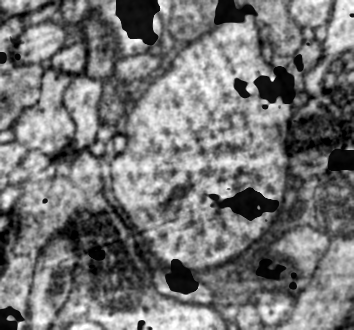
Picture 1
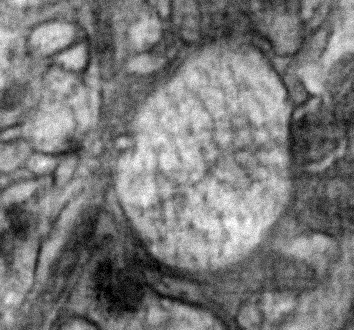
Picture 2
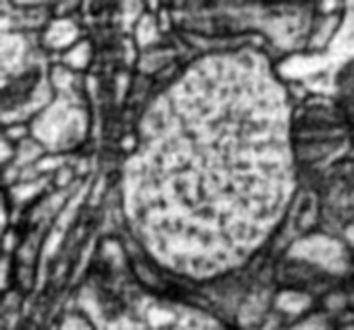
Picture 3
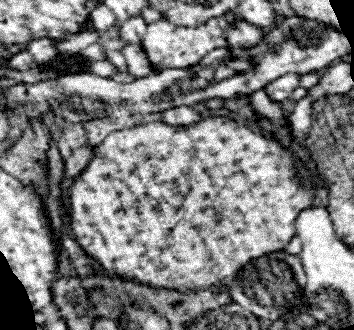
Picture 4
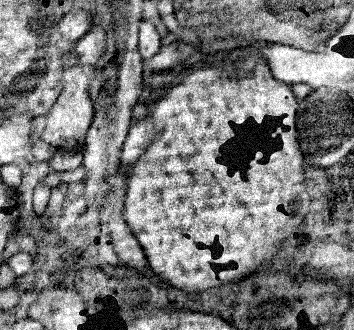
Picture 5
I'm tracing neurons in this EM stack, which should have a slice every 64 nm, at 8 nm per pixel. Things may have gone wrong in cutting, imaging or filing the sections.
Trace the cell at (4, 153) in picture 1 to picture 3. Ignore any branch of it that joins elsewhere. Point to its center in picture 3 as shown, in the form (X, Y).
(28, 152)

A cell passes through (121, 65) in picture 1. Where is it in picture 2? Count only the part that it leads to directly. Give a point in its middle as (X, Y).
(141, 65)

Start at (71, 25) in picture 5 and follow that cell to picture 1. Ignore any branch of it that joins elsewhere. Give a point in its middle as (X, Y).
(39, 43)

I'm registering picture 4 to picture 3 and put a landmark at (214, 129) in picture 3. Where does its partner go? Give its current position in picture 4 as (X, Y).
(225, 184)

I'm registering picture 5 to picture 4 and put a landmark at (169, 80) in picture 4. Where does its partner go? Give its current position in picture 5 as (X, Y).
(96, 138)

